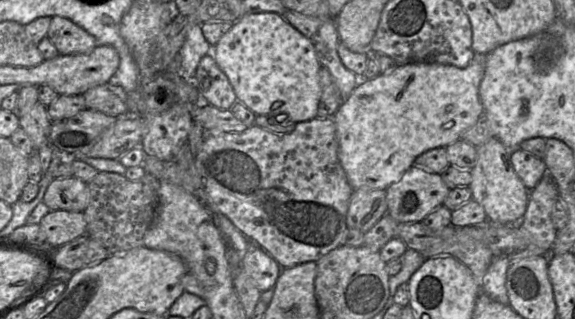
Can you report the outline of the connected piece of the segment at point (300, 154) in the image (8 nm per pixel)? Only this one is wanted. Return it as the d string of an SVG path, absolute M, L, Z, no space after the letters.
M333 117L298 122L290 133L276 133L257 125L241 133L206 131L194 157L204 181L205 206L227 217L251 242L264 249L282 268L318 262L343 245L347 212L354 189L339 162Z

